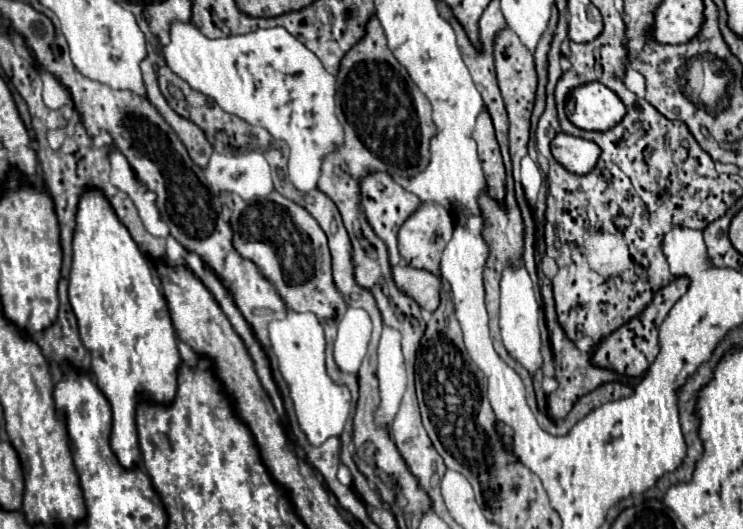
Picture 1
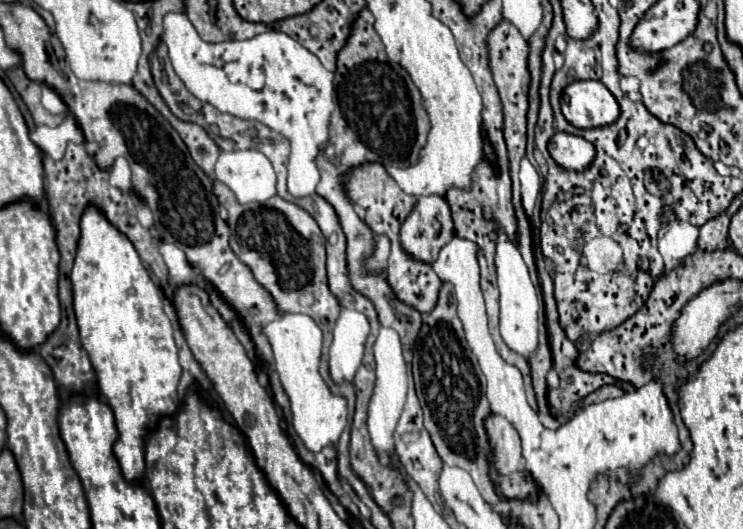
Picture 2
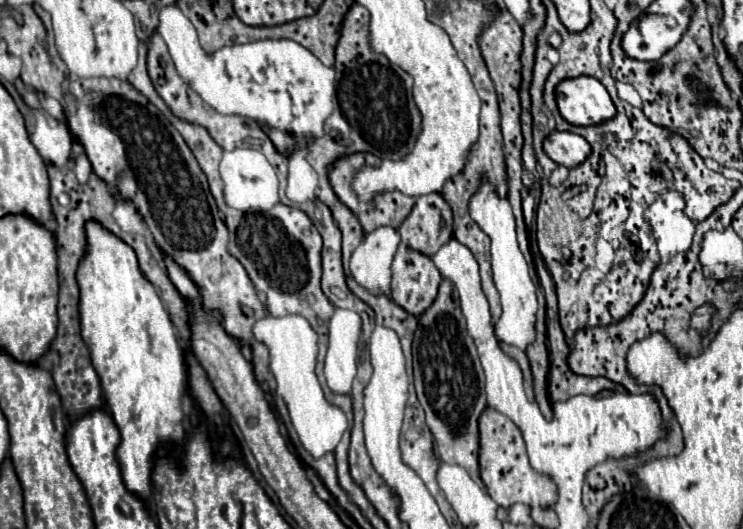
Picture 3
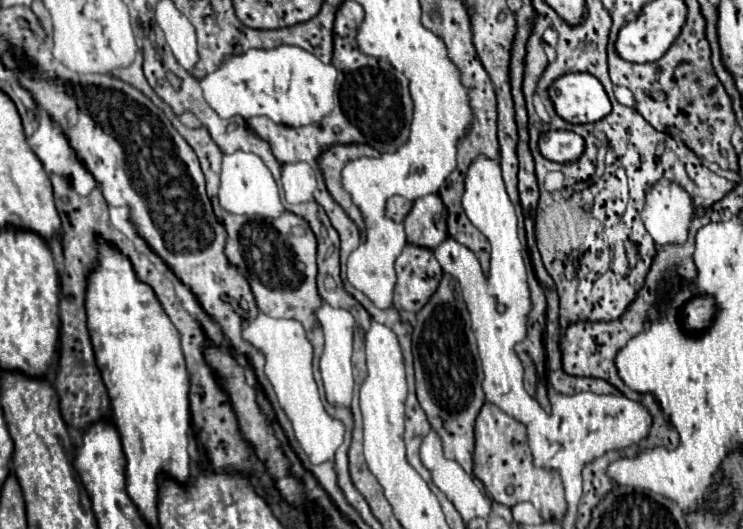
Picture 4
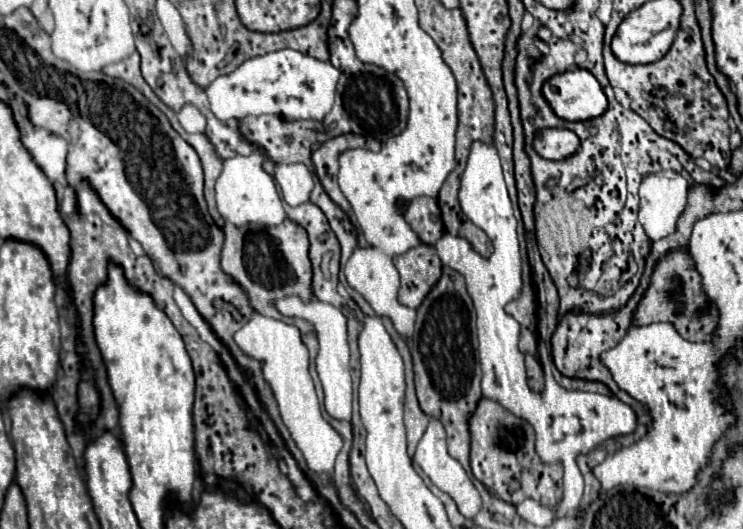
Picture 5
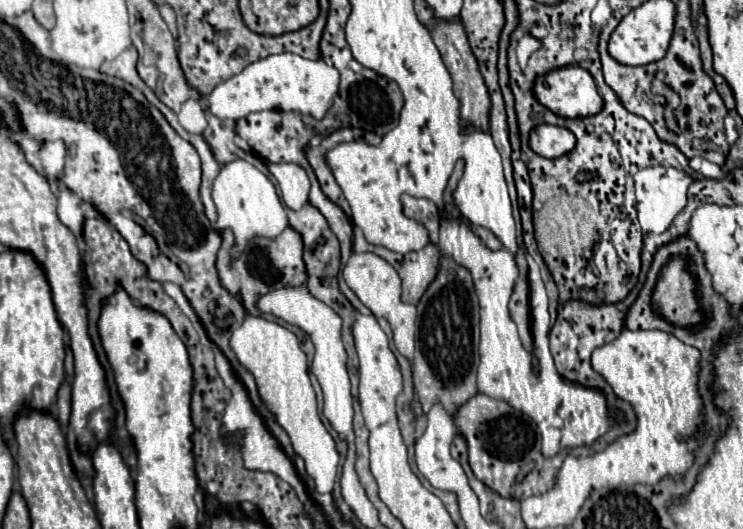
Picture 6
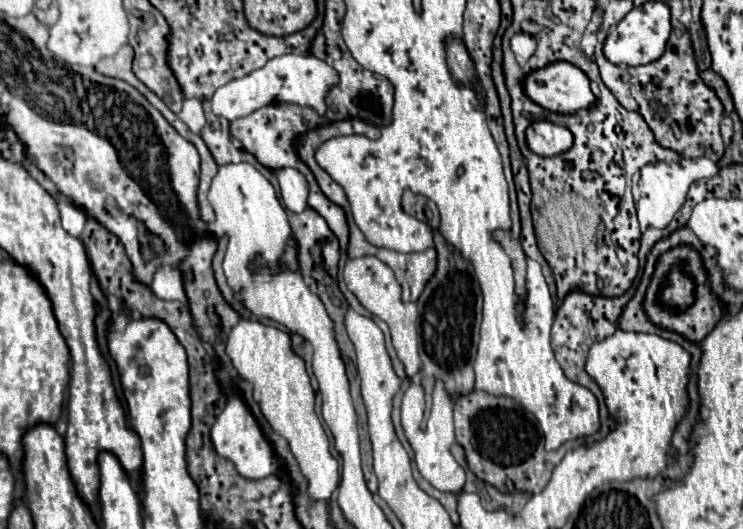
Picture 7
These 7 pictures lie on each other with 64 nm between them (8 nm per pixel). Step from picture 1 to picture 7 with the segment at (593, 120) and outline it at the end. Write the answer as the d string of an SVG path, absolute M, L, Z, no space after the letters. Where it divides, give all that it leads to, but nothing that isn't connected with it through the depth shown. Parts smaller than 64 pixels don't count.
M552 62L544 68L538 68L534 72L530 72L524 80L524 94L536 102L538 106L546 108L546 110L552 110L552 112L562 112L562 114L572 114L572 112L578 112L578 110L584 110L584 108L590 108L592 102L596 100L592 90L590 90L590 80L588 76L576 68L574 64L568 64L568 62Z

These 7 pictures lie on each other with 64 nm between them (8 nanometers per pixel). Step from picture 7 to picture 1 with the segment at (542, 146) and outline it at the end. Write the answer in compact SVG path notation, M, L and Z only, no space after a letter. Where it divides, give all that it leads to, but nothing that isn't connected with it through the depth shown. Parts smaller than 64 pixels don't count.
M558 132L552 140L552 154L566 170L574 174L588 174L600 156L600 148L590 140Z

